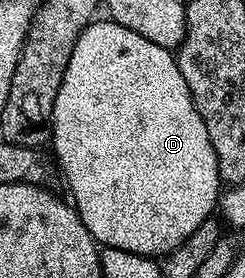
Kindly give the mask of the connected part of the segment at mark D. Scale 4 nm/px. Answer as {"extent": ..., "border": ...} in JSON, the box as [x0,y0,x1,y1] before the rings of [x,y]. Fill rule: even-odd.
{"extent":[52,18,220,258],"border":[[[109,18],[95,19],[78,36],[76,46],[72,50],[72,58],[68,58],[68,70],[64,70],[64,82],[56,94],[54,107],[54,127],[52,129],[52,156],[60,169],[60,176],[66,179],[70,187],[69,199],[78,211],[78,217],[98,241],[102,248],[128,250],[132,254],[151,258],[165,257],[166,253],[176,250],[200,222],[211,219],[219,207],[220,181],[218,179],[218,163],[216,150],[212,150],[212,142],[208,138],[208,130],[204,127],[204,118],[196,110],[192,102],[192,94],[188,90],[188,82],[184,82],[184,74],[180,74],[180,66],[175,53],[164,46],[156,46],[156,42],[148,42],[148,38],[140,38],[136,30],[128,30]]]}

